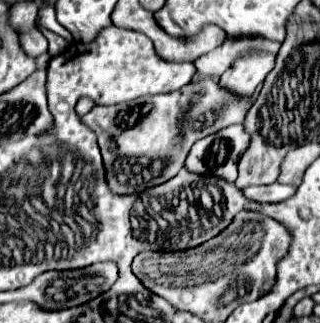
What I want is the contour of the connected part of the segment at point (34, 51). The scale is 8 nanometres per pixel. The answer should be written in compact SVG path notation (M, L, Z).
M33 29L33 31L29 31L29 33L19 35L19 41L21 41L23 51L25 51L29 57L39 57L41 53L46 53L48 50L48 41L43 37L39 29Z

